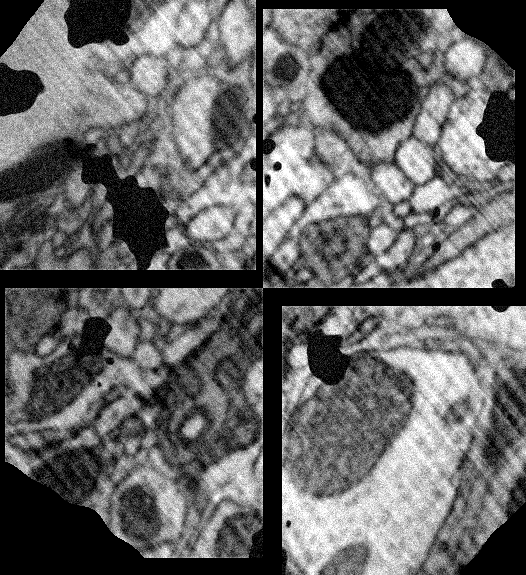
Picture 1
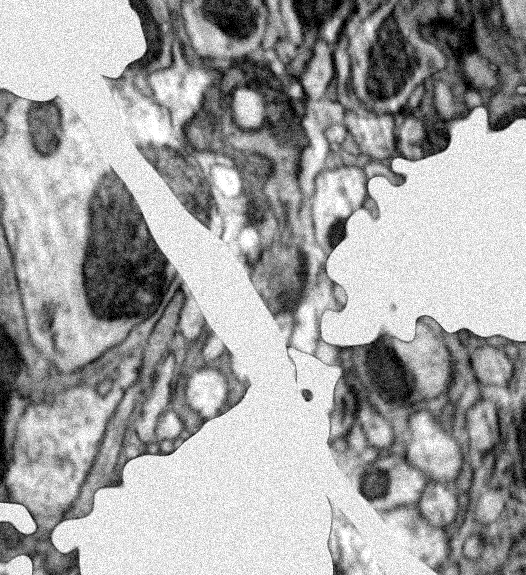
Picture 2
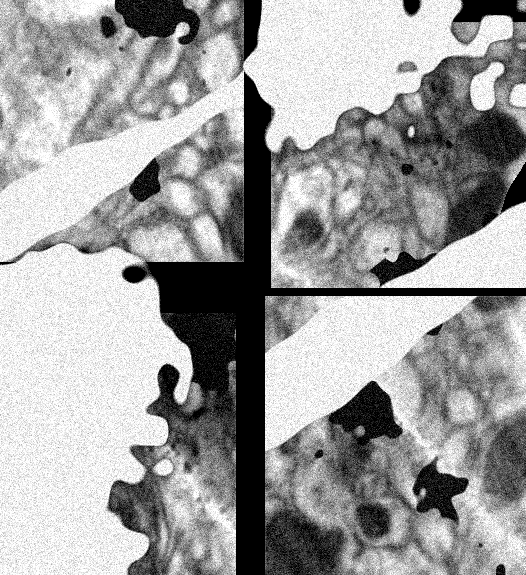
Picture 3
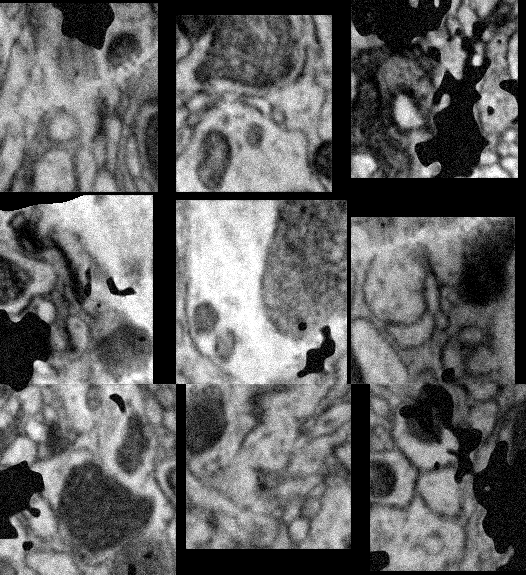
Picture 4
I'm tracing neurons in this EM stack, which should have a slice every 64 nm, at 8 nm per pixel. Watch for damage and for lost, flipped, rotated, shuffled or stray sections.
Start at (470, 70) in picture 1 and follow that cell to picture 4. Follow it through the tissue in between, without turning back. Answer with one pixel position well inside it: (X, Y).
(59, 569)

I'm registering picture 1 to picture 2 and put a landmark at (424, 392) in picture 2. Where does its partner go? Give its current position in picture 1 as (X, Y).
(214, 91)

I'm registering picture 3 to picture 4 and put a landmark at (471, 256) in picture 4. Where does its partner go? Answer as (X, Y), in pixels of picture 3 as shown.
(455, 217)

